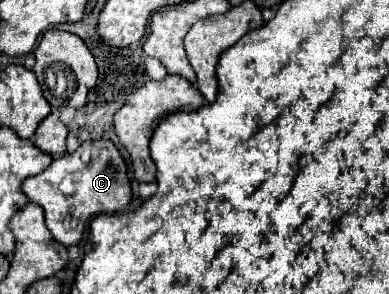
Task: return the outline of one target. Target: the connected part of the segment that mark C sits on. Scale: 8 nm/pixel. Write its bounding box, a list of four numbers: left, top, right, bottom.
[22,140,132,246]

